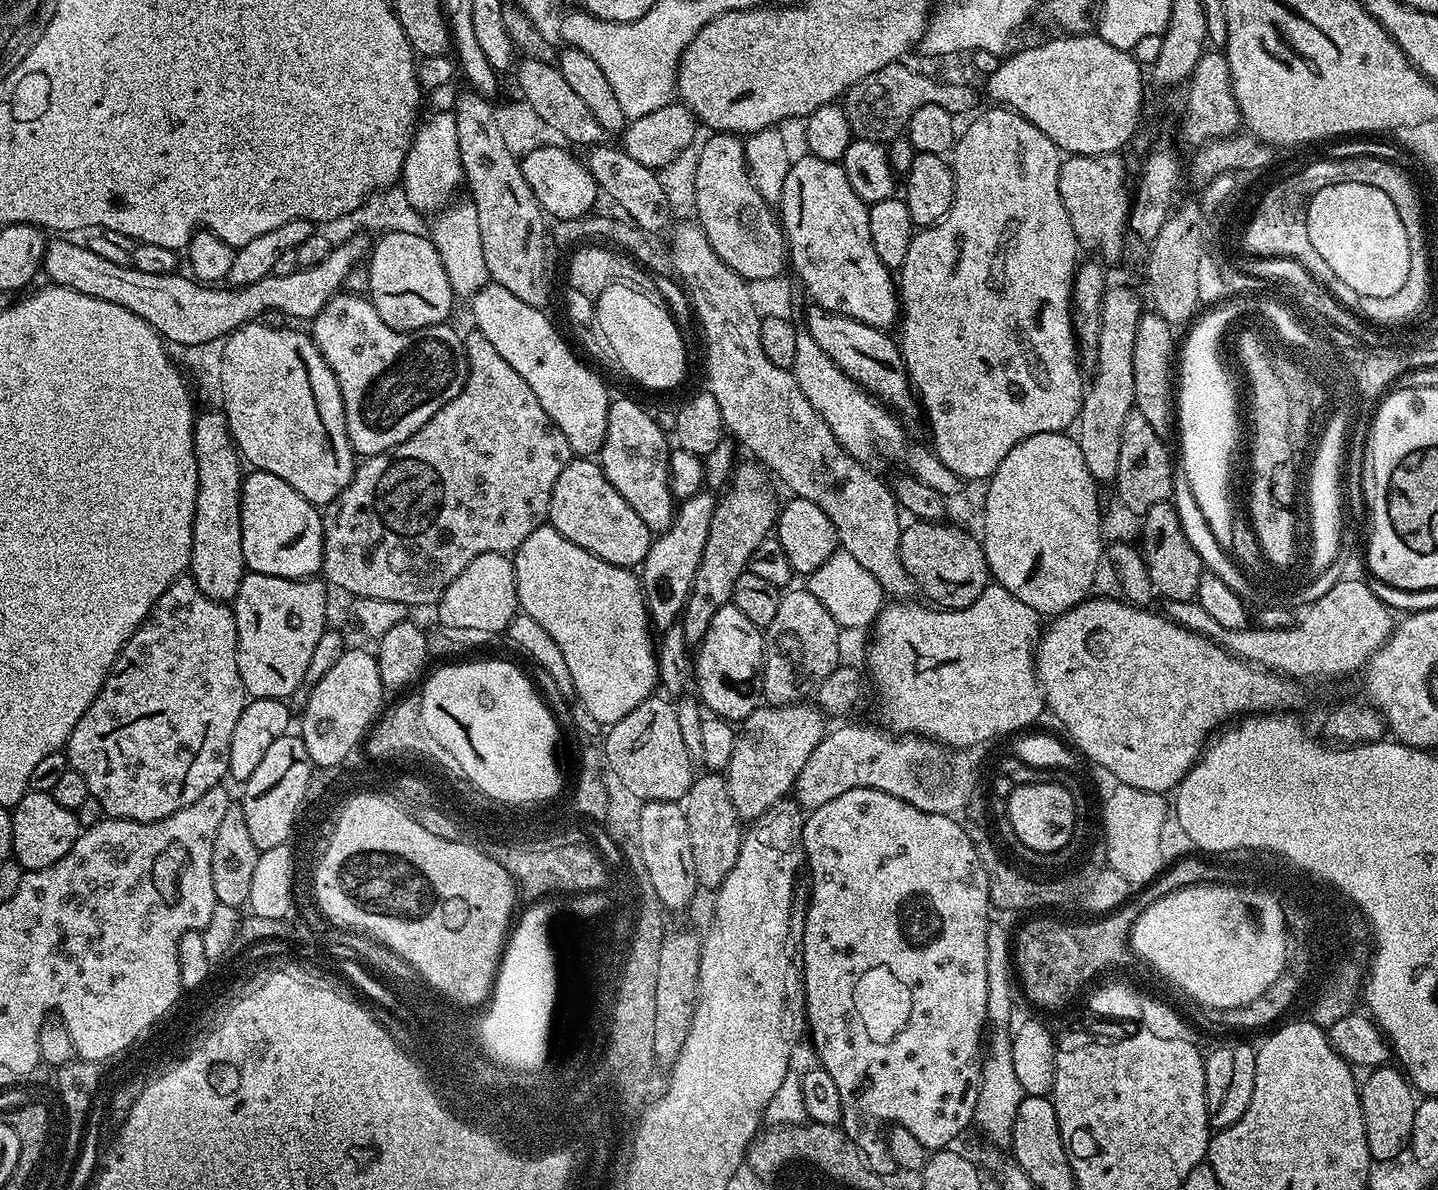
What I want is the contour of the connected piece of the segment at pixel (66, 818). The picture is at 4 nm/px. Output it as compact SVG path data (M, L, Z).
M25 792L23 798L11 809L12 856L24 870L33 872L46 866L54 866L74 846L81 834L80 823L75 812L58 806L50 792Z

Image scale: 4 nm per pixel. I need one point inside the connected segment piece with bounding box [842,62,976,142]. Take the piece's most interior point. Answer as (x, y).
(879, 107)

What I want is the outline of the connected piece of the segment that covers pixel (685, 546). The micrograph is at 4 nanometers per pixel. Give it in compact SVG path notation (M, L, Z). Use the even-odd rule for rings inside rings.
M721 437L714 449L710 450L710 454L703 457L704 489L689 500L683 501L677 507L672 525L652 541L642 565L640 585L644 587L644 601L648 607L648 618L653 629L663 630L681 619L692 589L694 574L698 570L698 562L702 562L702 550L706 550L706 534L710 534L710 522L718 499L717 492L715 494L713 492L727 487L735 469L736 452L738 453L736 442L731 437Z

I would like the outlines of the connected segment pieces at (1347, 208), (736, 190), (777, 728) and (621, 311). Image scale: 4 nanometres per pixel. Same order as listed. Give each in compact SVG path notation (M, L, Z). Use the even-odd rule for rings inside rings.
M1358 180L1326 186L1318 190L1318 194L1314 194L1312 201L1308 203L1307 222L1310 246L1314 246L1318 254L1322 254L1326 266L1330 266L1330 270L1334 270L1334 274L1338 274L1342 282L1349 284L1350 290L1354 290L1359 296L1370 298L1390 298L1398 294L1398 290L1402 290L1402 282L1406 282L1406 274L1410 274L1412 246L1408 242L1406 229L1398 218L1394 202L1390 202L1390 198L1382 194L1382 190Z
M712 134L709 137L700 148L700 157L696 160L696 177L692 180L692 188L696 191L695 219L706 234L710 246L714 246L714 254L718 254L718 258L722 258L730 270L749 282L775 281L789 267L788 242L773 205L764 200L749 177L744 158L745 141L735 134Z
M801 702L761 706L755 708L745 720L739 721L734 738L734 754L730 754L726 779L730 802L741 821L756 820L795 789L798 774L802 774L802 766L806 766L806 758L810 758L810 754L814 754L814 746L818 746L820 739L826 735L824 720L826 721L825 713L815 703Z
M611 284L595 297L598 326L610 342L620 368L644 388L672 388L684 376L688 360L684 357L685 337L672 321L672 313L659 299L629 284Z

